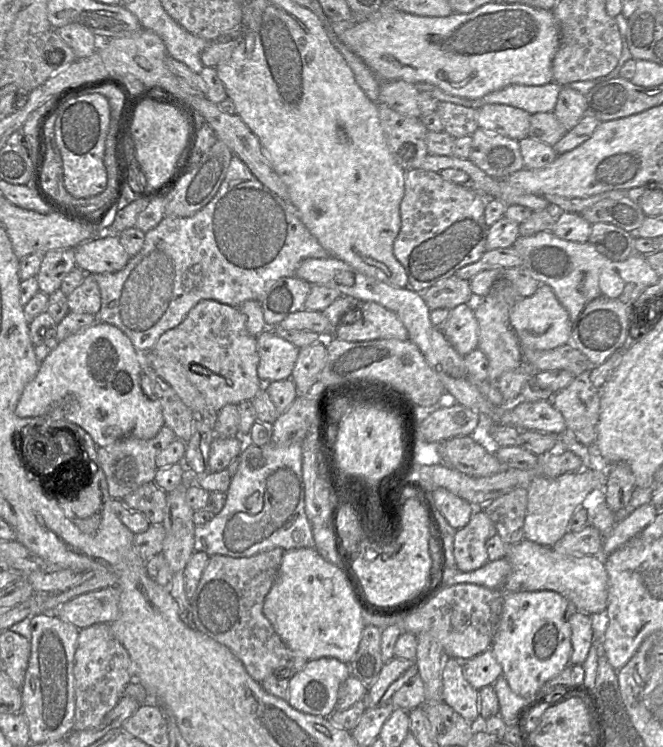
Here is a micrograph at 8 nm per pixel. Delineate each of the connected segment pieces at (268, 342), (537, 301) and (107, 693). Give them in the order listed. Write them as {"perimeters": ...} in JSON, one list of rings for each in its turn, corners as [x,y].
{"perimeters":[[[[266,328],[257,337],[258,377],[263,384],[291,378],[300,348]]],[[[540,284],[533,295],[519,298],[513,304],[510,310],[510,326],[518,339],[522,353],[524,349],[550,350],[570,341],[569,314],[559,302],[552,288],[546,284]]],[[[94,624],[79,631],[74,655],[75,715],[73,730],[86,730],[97,727],[124,696],[126,686],[134,681],[134,667],[125,647],[115,639],[110,624]]]]}

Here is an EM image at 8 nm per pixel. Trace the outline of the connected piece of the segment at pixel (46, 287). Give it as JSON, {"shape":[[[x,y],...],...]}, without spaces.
{"shape":[[[54,249],[46,252],[36,275],[39,291],[50,295],[60,289],[62,280],[75,267],[74,249]]]}

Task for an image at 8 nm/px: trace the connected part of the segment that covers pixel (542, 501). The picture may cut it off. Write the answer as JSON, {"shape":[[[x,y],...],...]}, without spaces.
{"shape":[[[583,468],[580,472],[565,473],[555,478],[538,476],[527,489],[527,507],[523,537],[542,546],[552,547],[567,532],[569,520],[584,498],[594,489],[605,487],[605,469]]]}

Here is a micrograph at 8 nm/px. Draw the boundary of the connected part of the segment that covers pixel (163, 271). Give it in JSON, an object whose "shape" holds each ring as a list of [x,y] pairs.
{"shape":[[[234,155],[219,190],[207,205],[192,216],[164,217],[155,228],[145,233],[145,241],[142,249],[138,254],[129,259],[127,265],[122,270],[114,273],[94,274],[101,295],[101,307],[97,313],[97,320],[119,328],[128,336],[135,349],[141,354],[144,354],[153,350],[163,333],[178,326],[199,301],[211,299],[232,307],[238,307],[247,300],[258,300],[261,302],[267,290],[278,279],[296,276],[296,270],[304,259],[324,258],[328,255],[328,252],[303,224],[293,204],[290,201],[282,199],[266,187],[253,175],[248,166],[238,156]]]}

